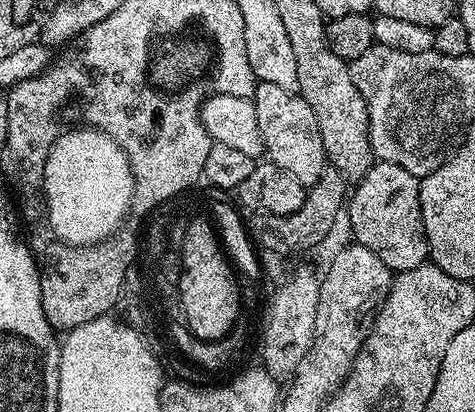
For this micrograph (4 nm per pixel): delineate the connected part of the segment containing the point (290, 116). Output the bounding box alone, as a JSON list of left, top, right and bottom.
[251,82,326,188]

